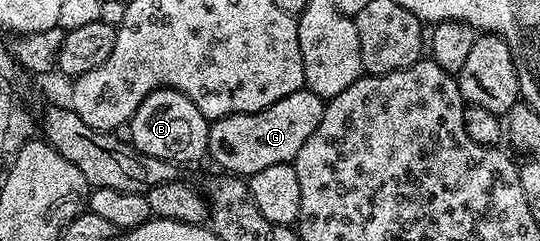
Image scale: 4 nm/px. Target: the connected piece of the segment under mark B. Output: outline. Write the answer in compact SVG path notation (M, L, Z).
M160 88L157 92L151 92L133 114L129 121L129 142L141 154L149 154L149 158L161 158L170 164L182 166L207 156L208 127L207 117L197 110L197 106L193 106L185 93Z

